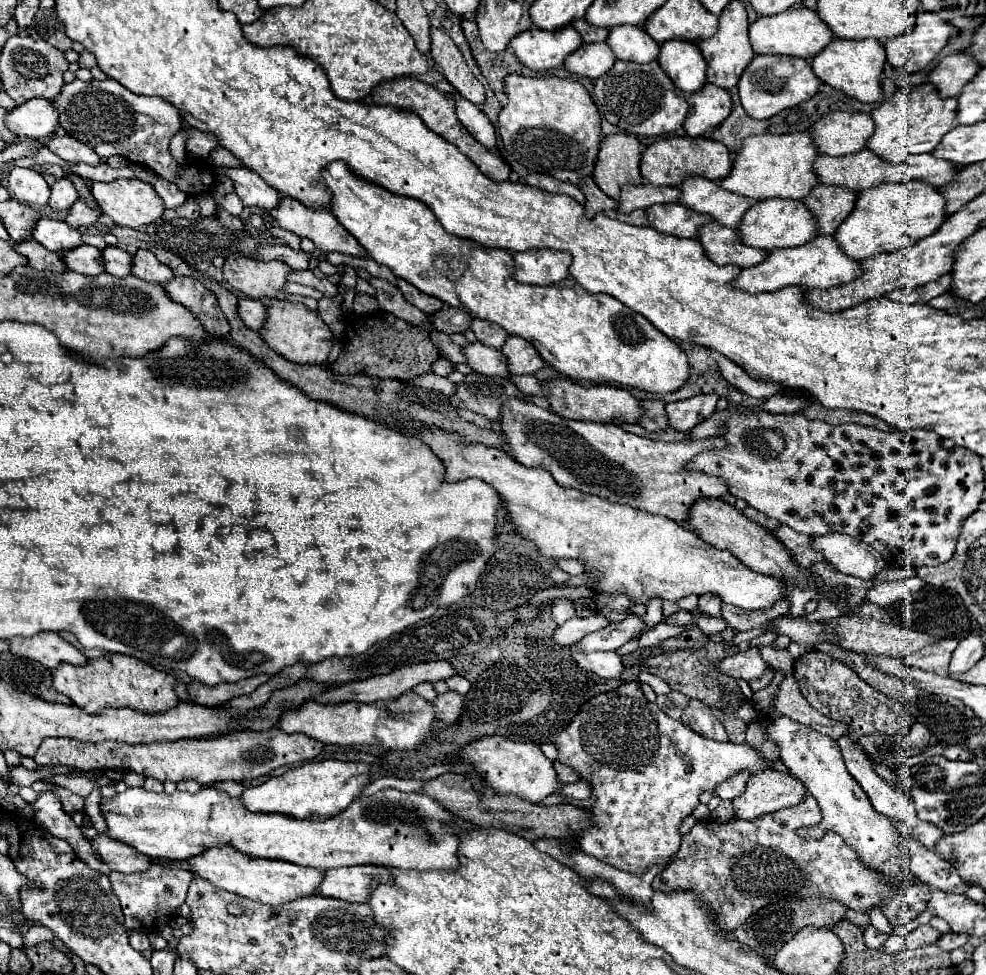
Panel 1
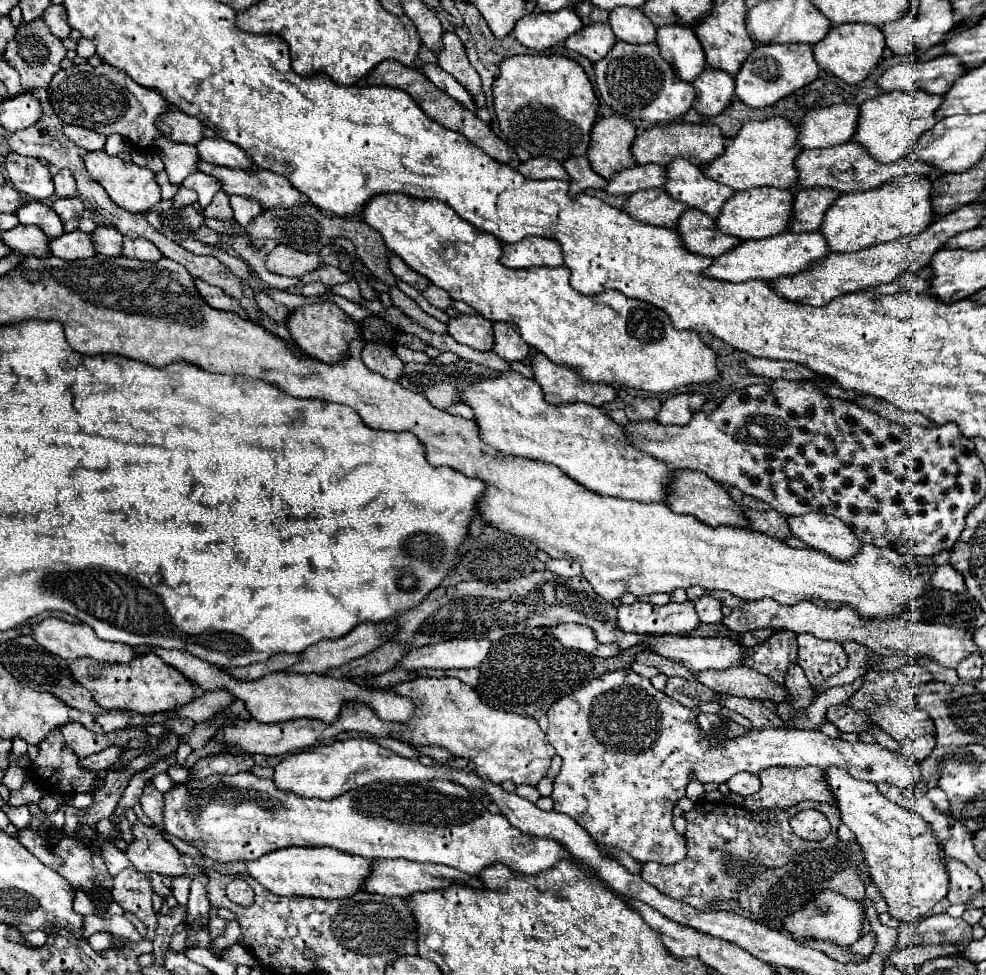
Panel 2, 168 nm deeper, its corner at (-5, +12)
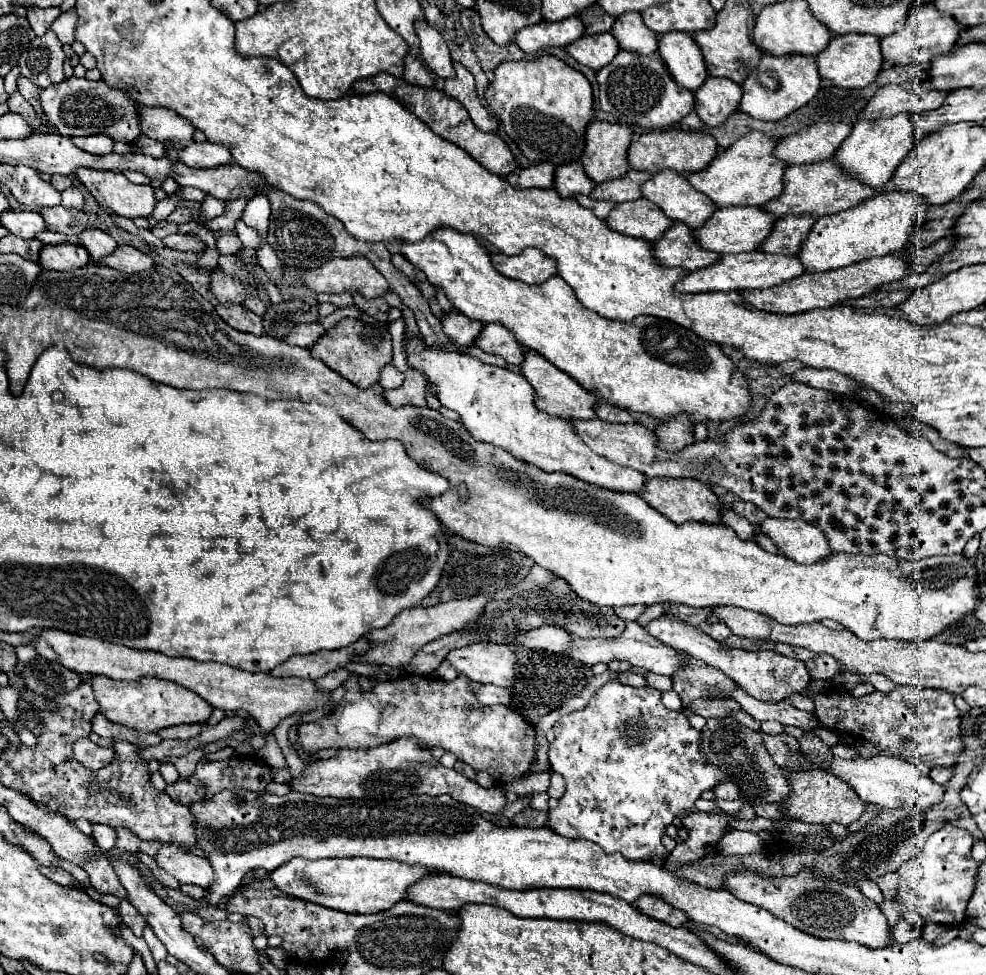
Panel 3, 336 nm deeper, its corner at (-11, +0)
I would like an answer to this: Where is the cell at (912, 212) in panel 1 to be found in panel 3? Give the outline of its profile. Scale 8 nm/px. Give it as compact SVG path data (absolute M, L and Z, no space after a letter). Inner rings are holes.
M881 192L845 212L821 216L811 228L801 252L797 254L807 272L827 272L843 268L867 258L885 256L907 248L911 236L915 234L919 218L925 214L927 204L919 194L913 192Z

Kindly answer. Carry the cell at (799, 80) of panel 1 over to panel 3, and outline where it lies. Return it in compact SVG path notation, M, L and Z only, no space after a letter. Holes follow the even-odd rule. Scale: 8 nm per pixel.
M763 54L761 62L749 72L747 80L743 82L743 98L741 110L757 120L775 122L791 114L793 110L805 106L815 98L819 92L821 76L817 72L817 64L813 56L803 54L789 54L789 56L769 56Z

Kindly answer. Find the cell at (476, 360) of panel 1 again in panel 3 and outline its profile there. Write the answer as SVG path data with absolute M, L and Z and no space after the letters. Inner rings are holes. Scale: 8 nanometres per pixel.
M455 310L455 312L443 316L443 330L455 346L467 348L467 346L475 344L477 336L483 330L483 324L479 320L471 320Z

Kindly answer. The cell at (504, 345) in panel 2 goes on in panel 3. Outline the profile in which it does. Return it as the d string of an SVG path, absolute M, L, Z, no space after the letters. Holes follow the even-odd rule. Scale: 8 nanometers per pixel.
M487 324L485 330L479 334L475 346L479 346L487 354L501 356L507 364L519 366L525 360L523 348L515 342L513 332L509 332L501 324Z

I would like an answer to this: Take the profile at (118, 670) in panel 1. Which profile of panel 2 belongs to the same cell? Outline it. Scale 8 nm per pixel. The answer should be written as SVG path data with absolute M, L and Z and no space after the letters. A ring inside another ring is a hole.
M155 654L135 658L129 664L101 664L89 658L77 658L71 662L71 674L105 710L133 710L137 714L151 716L159 712L171 712L195 698L193 684L179 670L167 666Z

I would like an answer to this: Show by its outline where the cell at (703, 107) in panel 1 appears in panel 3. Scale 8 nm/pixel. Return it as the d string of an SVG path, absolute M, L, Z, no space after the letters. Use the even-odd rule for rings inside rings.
M709 76L695 92L695 112L707 126L721 126L741 100L741 86L729 78Z

